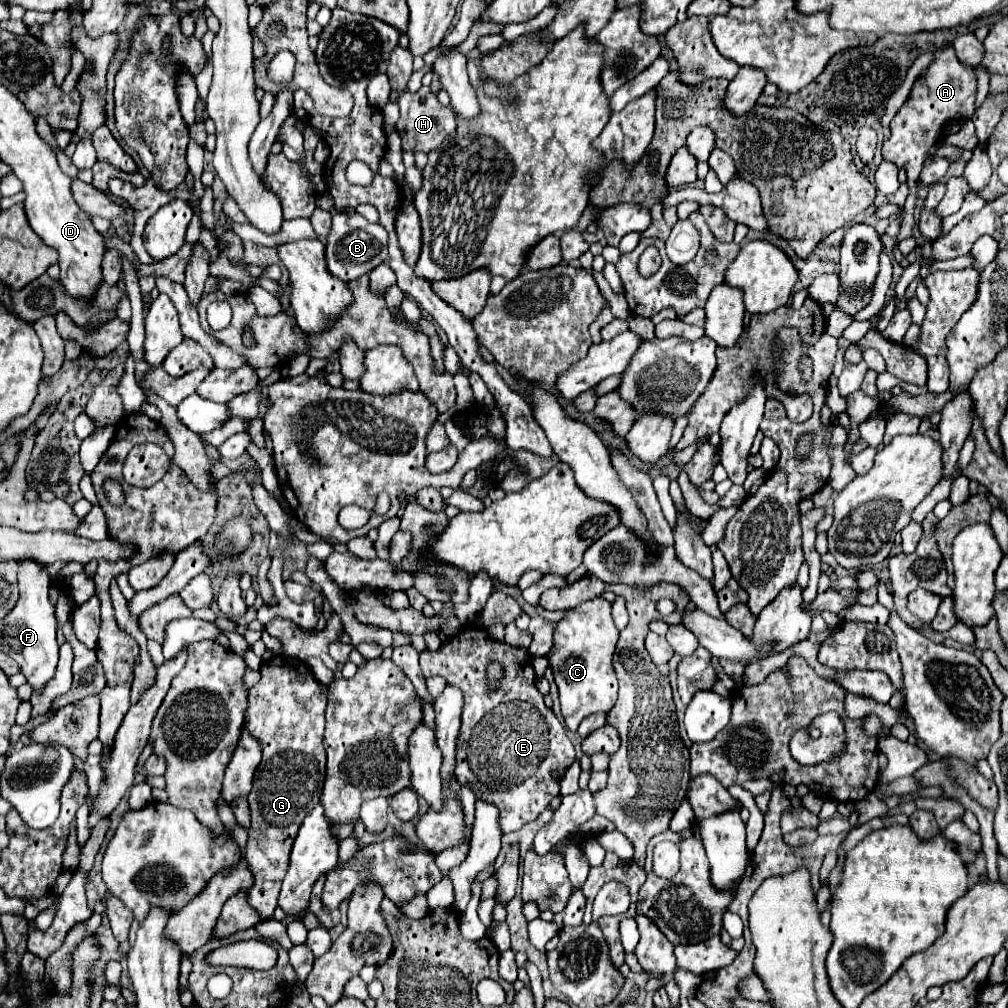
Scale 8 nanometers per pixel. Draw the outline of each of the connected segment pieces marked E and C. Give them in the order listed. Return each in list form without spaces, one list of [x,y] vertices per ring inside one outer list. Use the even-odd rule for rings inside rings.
[[[463,626],[463,630],[451,638],[447,638],[439,650],[423,650],[421,652],[421,670],[425,678],[443,676],[449,686],[459,686],[465,698],[463,706],[463,720],[461,720],[461,732],[457,740],[457,768],[455,776],[459,784],[469,784],[477,798],[483,798],[487,802],[493,802],[501,810],[501,828],[503,834],[515,832],[523,828],[527,822],[535,820],[543,810],[549,808],[551,800],[561,796],[561,780],[565,770],[575,762],[575,748],[571,740],[567,738],[567,732],[563,724],[557,720],[555,712],[545,706],[543,694],[537,690],[537,676],[531,664],[533,656],[527,648],[507,646],[505,642],[495,642],[487,630],[481,630],[477,626]],[[499,660],[505,666],[505,680],[501,682],[501,688],[493,694],[487,694],[485,690],[485,666],[487,662]]]
[[[593,598],[571,610],[559,624],[555,624],[553,648],[547,654],[553,676],[559,688],[561,714],[571,732],[579,722],[597,712],[609,712],[617,700],[617,676],[613,672],[613,652],[619,632],[611,618],[611,604],[603,598]]]

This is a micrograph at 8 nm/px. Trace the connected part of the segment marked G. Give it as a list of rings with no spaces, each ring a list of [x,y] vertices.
[[[279,654],[279,656],[273,656],[269,658],[267,662],[263,662],[261,666],[261,680],[249,690],[249,706],[247,706],[247,714],[245,714],[245,728],[255,736],[259,738],[261,742],[261,748],[263,748],[263,760],[255,772],[255,778],[253,778],[253,790],[249,794],[249,802],[251,802],[251,828],[249,828],[249,840],[247,840],[247,846],[245,846],[245,860],[247,860],[247,866],[253,874],[253,888],[249,890],[249,902],[251,906],[261,914],[263,920],[271,918],[273,916],[273,910],[277,906],[277,896],[279,896],[279,890],[281,890],[281,882],[287,874],[287,866],[289,866],[289,854],[291,854],[291,842],[295,842],[295,834],[299,830],[299,826],[303,824],[303,818],[307,816],[307,812],[311,808],[315,808],[319,804],[319,798],[321,798],[321,792],[323,792],[323,782],[325,782],[325,748],[323,748],[323,728],[325,728],[325,706],[327,706],[327,696],[329,696],[329,688],[323,686],[317,678],[313,678],[313,672],[309,670],[309,666],[297,658],[287,658],[285,654]]]

